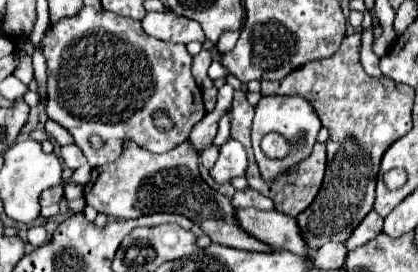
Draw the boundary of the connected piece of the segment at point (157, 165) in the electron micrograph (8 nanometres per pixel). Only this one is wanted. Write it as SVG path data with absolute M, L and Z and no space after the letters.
M189 140L165 154L153 154L135 142L125 142L121 158L111 164L93 168L91 180L85 184L85 200L97 212L115 218L139 218L155 212L177 212L195 222L213 242L221 246L225 244L253 252L271 250L267 244L245 234L235 222L235 208L231 200L203 182L197 166L197 154Z

